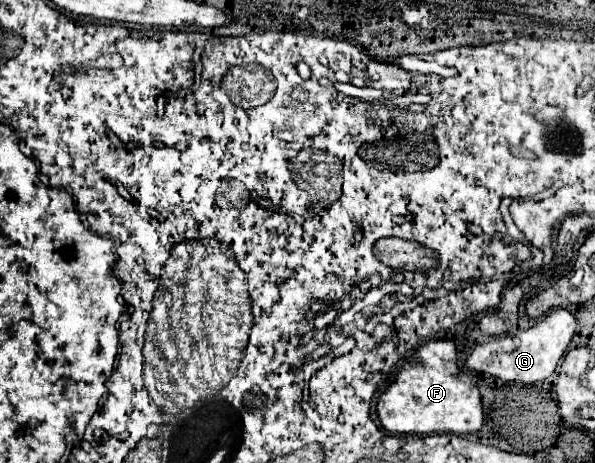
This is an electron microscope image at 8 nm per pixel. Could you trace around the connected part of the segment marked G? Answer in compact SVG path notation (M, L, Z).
M558 308L552 314L548 314L542 322L538 322L536 326L528 330L522 330L506 338L497 339L496 337L487 343L478 345L467 358L465 366L481 374L502 378L506 382L534 384L538 380L546 380L556 370L558 360L566 352L574 332L576 332L576 318L568 310Z

